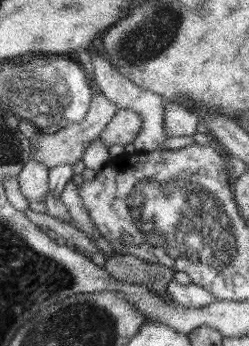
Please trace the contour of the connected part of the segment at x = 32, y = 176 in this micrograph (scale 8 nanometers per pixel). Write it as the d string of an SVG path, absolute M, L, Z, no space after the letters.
M29 160L17 176L19 188L34 212L46 213L46 195L49 192L49 169L39 160Z

